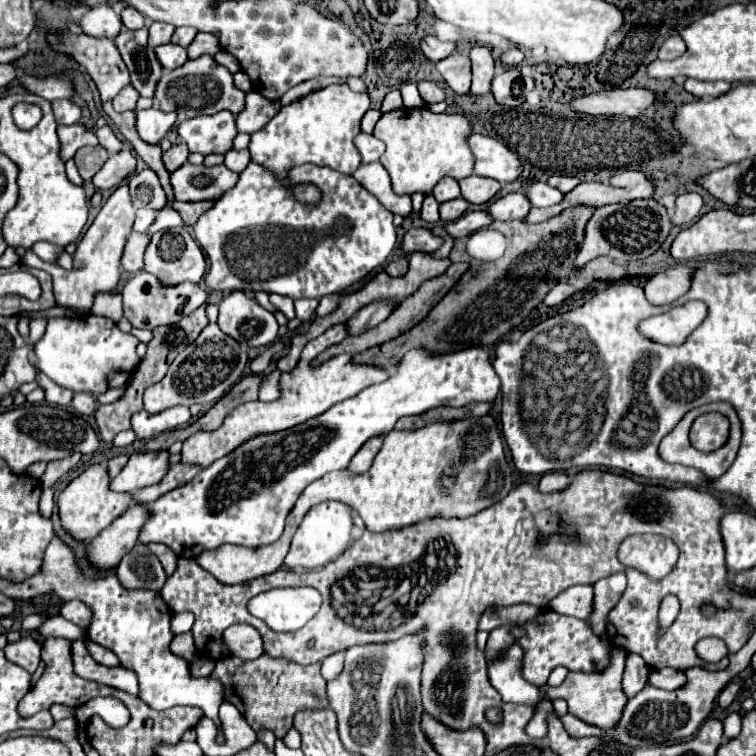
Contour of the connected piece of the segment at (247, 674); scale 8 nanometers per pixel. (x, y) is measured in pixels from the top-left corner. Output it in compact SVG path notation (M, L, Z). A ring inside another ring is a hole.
M266 654L256 660L240 660L236 656L226 656L216 662L212 676L224 684L226 700L242 700L244 716L254 730L266 726L276 734L276 738L284 738L284 734L292 726L292 718L296 712L304 708L328 706L324 692L326 680L320 676L320 664L302 666L284 658L270 658Z

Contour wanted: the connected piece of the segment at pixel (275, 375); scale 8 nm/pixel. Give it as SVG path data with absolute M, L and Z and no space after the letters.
M272 370L268 374L264 374L264 382L260 386L260 400L262 402L274 402L280 398L280 372Z

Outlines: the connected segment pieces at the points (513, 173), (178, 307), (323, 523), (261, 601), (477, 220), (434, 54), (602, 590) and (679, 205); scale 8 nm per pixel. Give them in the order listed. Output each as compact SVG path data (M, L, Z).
M470 134L466 140L476 158L474 174L494 178L498 182L512 182L520 176L520 160L506 144L482 134Z
M138 272L134 278L126 282L122 288L122 298L124 298L124 318L134 326L134 328L146 328L152 330L160 324L176 324L182 316L188 316L194 312L198 306L202 306L208 300L208 294L204 288L200 288L194 282L182 282L176 286L164 286L156 276L148 272Z
M326 500L326 502L310 508L308 514L304 516L298 532L292 538L292 546L284 560L284 566L290 570L310 568L309 572L316 570L318 566L324 568L330 562L344 556L346 552L354 552L356 542L360 542L360 538L366 530L363 520L348 504L342 504L336 500Z
M312 586L272 588L250 598L248 612L264 620L274 632L292 632L314 618L320 604L322 596Z
M486 208L482 210L472 210L472 212L466 212L462 214L458 220L452 220L452 222L444 222L444 230L452 236L452 238L462 238L462 236L470 236L472 232L488 226L492 220L486 212Z
M424 36L424 38L420 40L420 48L422 48L424 56L426 56L428 60L432 60L432 62L442 60L442 58L450 56L450 54L456 50L456 46L454 46L452 42L440 42L440 40L434 38L434 36Z
M612 574L594 584L594 614L588 622L592 624L592 630L598 636L606 632L606 616L616 606L616 602L624 594L624 590L626 590L624 574Z
M696 192L680 194L680 196L676 198L676 212L674 212L674 216L672 216L672 224L678 224L678 226L690 224L690 222L698 216L702 204L704 204L704 200L702 200L702 196L696 194Z

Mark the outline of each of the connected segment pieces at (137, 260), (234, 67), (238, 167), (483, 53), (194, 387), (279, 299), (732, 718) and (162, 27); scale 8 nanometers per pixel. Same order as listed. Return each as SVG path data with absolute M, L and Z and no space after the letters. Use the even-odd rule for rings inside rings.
M132 232L128 242L126 242L126 248L124 248L124 256L122 256L122 266L124 270L128 272L138 272L142 270L142 256L144 256L144 250L148 246L148 234L146 232Z
M220 50L220 52L214 56L214 60L216 60L218 64L226 66L226 68L228 68L232 74L240 70L240 62L238 62L238 60L236 60L232 54L228 54L228 52L224 52L224 50Z
M244 148L244 150L230 150L230 152L226 152L224 154L224 166L226 168L230 168L232 172L242 172L246 166L248 166L248 162L250 162L250 152Z
M474 46L470 50L470 62L472 62L472 86L470 92L480 96L490 90L490 82L494 78L494 60L490 56L490 50L484 46Z
M208 324L200 336L188 344L170 364L166 376L146 388L144 392L144 408L148 412L162 412L172 406L192 406L192 404L216 404L240 378L248 364L248 346L238 344L230 336L226 336L218 324Z
M270 294L270 302L280 310L284 312L284 316L288 320L294 318L294 300L292 298L284 298L284 296L278 296L278 294Z
M730 712L730 714L724 718L724 738L726 738L726 740L736 738L736 736L740 734L740 718L742 718L740 712Z
M152 22L152 24L150 24L150 28L148 28L148 32L150 32L148 44L150 44L152 48L162 46L162 44L168 44L168 42L170 42L170 38L172 38L172 34L174 34L174 30L176 30L176 28L174 28L172 24Z

